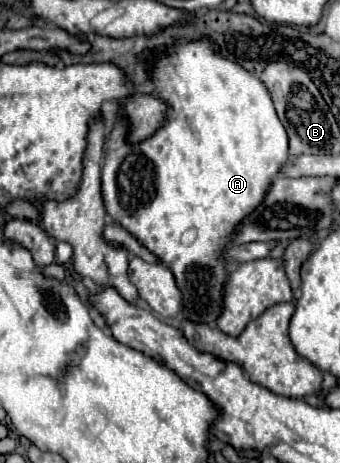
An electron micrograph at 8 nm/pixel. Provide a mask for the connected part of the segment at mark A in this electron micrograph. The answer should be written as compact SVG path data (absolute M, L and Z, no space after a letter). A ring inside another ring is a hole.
M206 38L196 40L196 42L188 42L188 44L180 44L180 46L176 46L176 50L172 54L166 54L164 58L154 58L152 80L156 84L156 96L170 104L168 122L152 138L148 138L148 140L144 140L140 144L126 144L128 122L126 122L124 116L118 116L118 122L116 122L112 134L110 134L110 140L108 140L106 160L104 160L104 168L102 168L104 206L106 206L108 216L118 226L128 230L142 246L146 246L156 258L160 258L160 262L164 262L170 268L170 272L174 274L176 286L178 286L178 290L182 294L182 314L184 314L184 318L190 320L190 322L196 322L196 324L214 326L214 322L220 318L220 314L224 310L224 282L228 278L228 264L222 262L222 254L224 254L226 248L232 246L234 234L238 232L238 226L242 226L242 218L246 218L246 214L254 212L256 206L262 204L262 198L266 198L274 176L280 174L280 170L288 162L288 136L286 136L286 130L284 130L282 122L276 116L276 110L272 106L272 100L270 100L270 94L268 94L266 86L262 86L262 82L254 74L250 74L248 70L242 70L242 66L222 58L214 50L214 46L210 46L210 42L206 42Z

